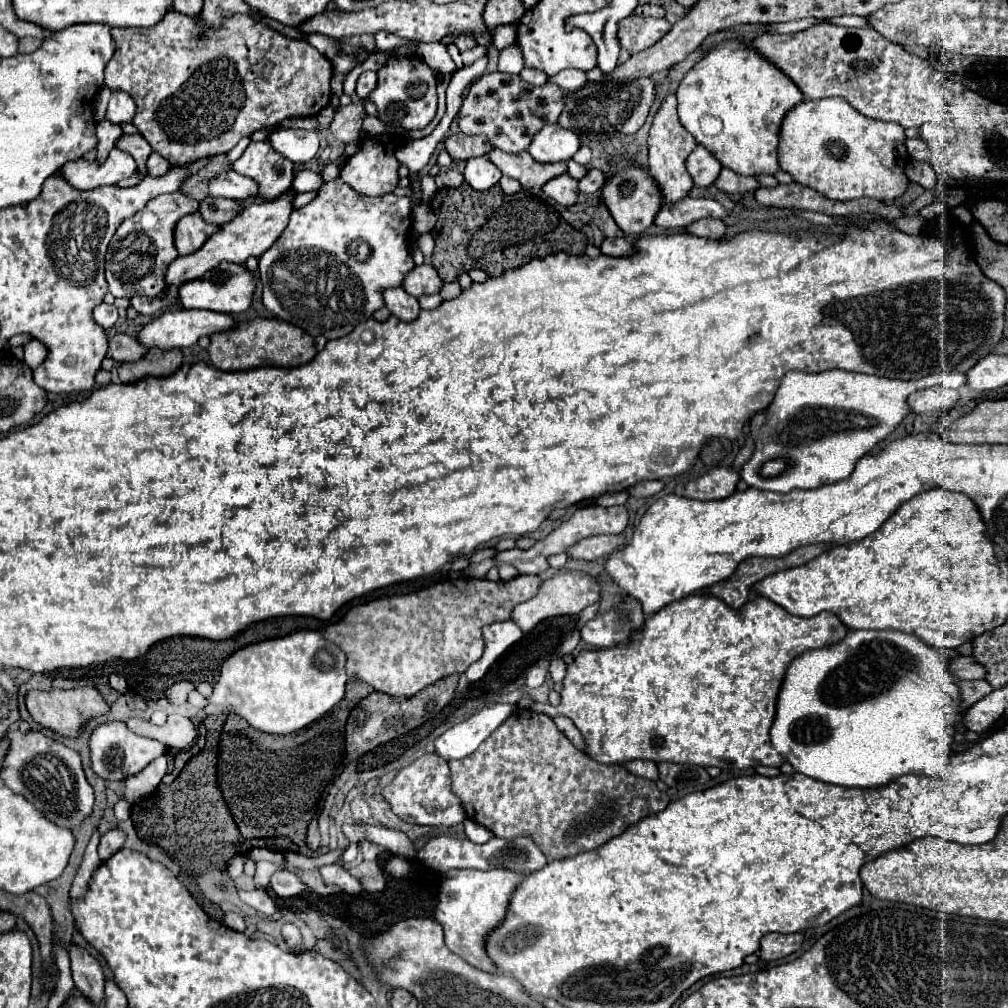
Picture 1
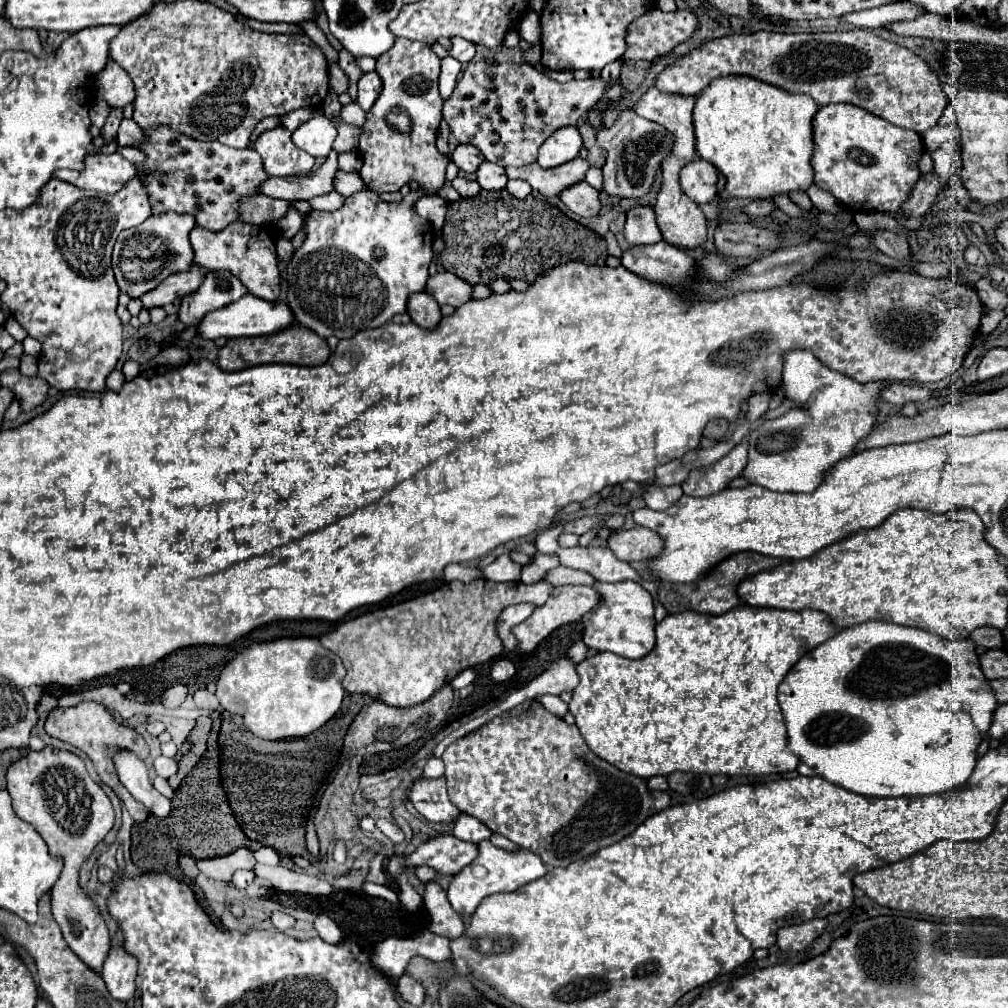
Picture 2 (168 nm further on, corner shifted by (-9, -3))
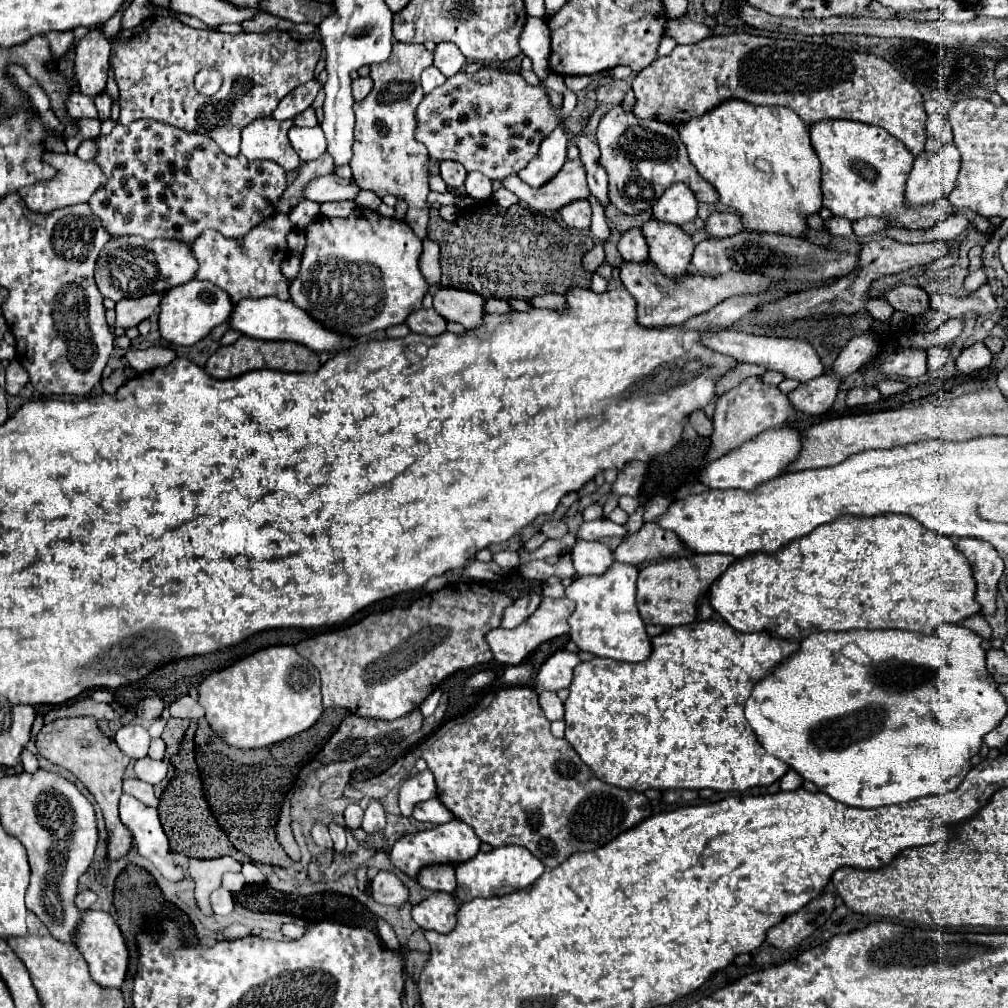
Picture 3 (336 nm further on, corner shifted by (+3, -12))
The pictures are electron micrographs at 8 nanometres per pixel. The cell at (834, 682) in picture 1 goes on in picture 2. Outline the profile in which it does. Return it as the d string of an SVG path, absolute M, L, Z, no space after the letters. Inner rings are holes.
M869 621L869 623L841 629L837 635L833 635L831 639L811 649L807 655L803 655L801 661L787 673L787 677L779 685L779 705L785 717L789 749L803 763L813 767L817 775L863 797L905 797L905 795L935 795L935 793L945 793L965 785L967 777L971 777L977 763L977 747L983 735L989 731L993 713L999 703L993 695L989 679L981 671L979 653L971 639L949 641L923 629L883 623L883 621Z

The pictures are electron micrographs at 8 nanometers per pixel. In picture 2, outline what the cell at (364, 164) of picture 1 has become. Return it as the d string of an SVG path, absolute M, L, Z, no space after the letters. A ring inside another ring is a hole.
M397 39L395 45L377 59L375 71L383 81L383 91L367 111L367 123L363 125L359 143L363 157L359 175L371 191L399 191L409 181L417 181L427 193L437 193L443 187L449 159L435 145L443 103L437 89L439 61L431 45L411 39Z

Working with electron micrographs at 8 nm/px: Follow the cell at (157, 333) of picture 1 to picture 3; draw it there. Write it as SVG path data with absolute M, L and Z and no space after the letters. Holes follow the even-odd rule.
M259 298L259 300L241 300L241 302L237 302L233 306L231 316L229 316L229 328L237 330L243 336L257 338L257 340L291 340L291 342L299 342L303 346L309 346L315 352L323 352L323 350L337 352L339 344L343 348L349 348L351 342L353 342L353 340L347 340L339 334L333 334L333 332L325 330L313 318L309 318L305 314L305 310L293 306L289 300L281 302L279 298Z

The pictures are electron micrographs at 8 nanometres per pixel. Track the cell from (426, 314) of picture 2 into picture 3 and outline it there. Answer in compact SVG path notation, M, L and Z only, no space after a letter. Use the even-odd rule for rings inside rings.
M415 310L411 316L407 316L405 324L411 328L415 334L425 334L425 336L439 336L445 332L445 320L435 312L435 310Z

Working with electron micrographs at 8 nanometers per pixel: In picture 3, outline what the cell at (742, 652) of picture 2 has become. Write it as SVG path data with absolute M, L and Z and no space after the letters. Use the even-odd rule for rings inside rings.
M721 618L693 622L691 626L669 628L653 638L653 652L639 664L617 664L609 658L593 658L575 668L565 702L565 740L597 778L607 784L645 792L649 788L713 788L723 792L769 786L789 766L771 756L755 738L743 706L757 682L799 650L797 640L777 638L769 632L743 634Z

